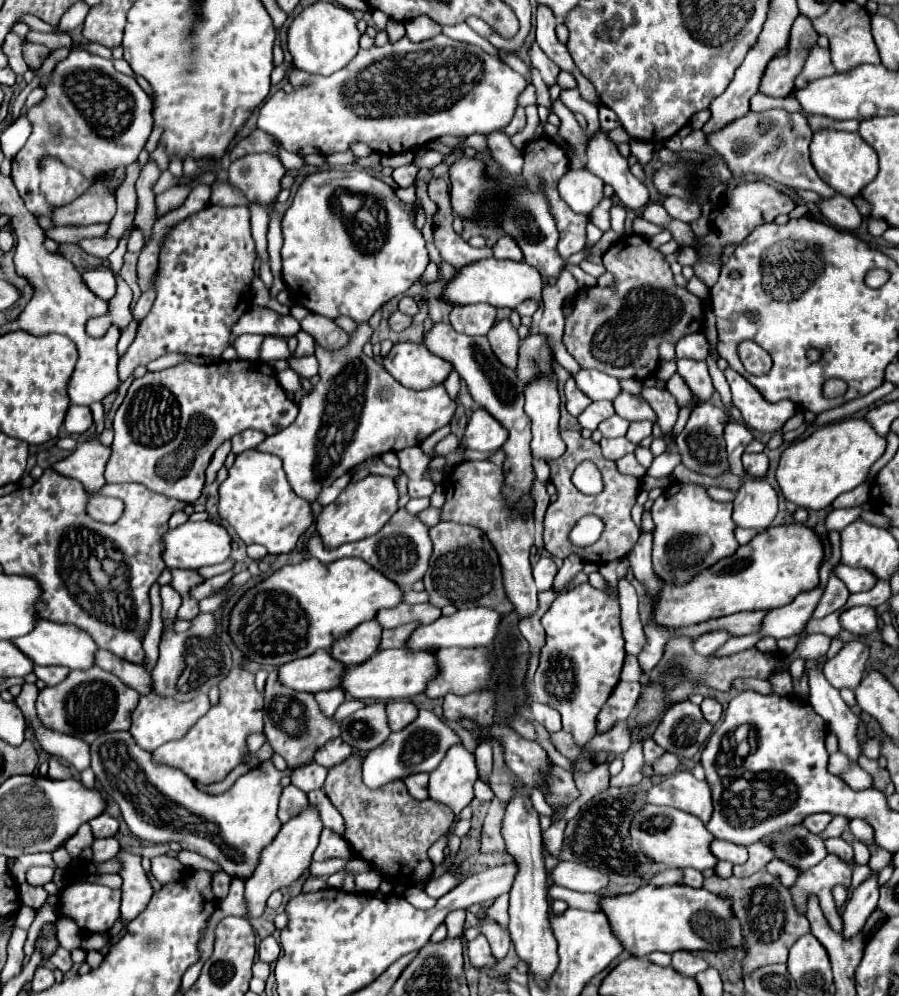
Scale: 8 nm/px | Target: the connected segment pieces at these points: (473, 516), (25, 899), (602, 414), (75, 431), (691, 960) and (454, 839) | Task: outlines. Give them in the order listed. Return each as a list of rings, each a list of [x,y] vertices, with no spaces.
[[[463,461],[459,467],[453,469],[453,473],[445,477],[447,503],[443,505],[441,519],[473,525],[481,529],[485,537],[489,537],[501,561],[503,587],[507,591],[507,597],[513,603],[519,619],[525,619],[531,617],[539,607],[537,589],[533,585],[531,563],[529,563],[529,549],[535,543],[535,523],[533,517],[523,521],[515,513],[505,511],[503,497],[501,497],[501,481],[503,481],[503,471],[491,461]]]
[[[21,883],[19,897],[21,897],[23,905],[29,905],[33,909],[41,909],[45,905],[45,901],[49,899],[49,893],[43,887],[33,887],[29,883]]]
[[[595,401],[595,403],[591,403],[591,405],[579,415],[579,425],[585,427],[585,429],[589,429],[589,431],[595,431],[597,425],[599,425],[603,419],[611,417],[613,413],[615,413],[615,411],[613,411],[613,403],[611,403],[611,401]]]
[[[71,405],[67,415],[65,415],[65,421],[63,421],[63,427],[67,433],[71,435],[83,435],[85,431],[89,431],[93,425],[93,415],[91,415],[91,409],[89,407],[81,407],[81,405]]]
[[[677,951],[677,953],[673,953],[673,963],[671,963],[671,967],[673,967],[677,973],[685,975],[685,977],[695,977],[697,973],[709,969],[709,965],[707,965],[699,955],[695,955],[695,953],[691,953],[691,951]]]
[[[453,745],[441,765],[429,775],[429,797],[449,805],[453,809],[455,819],[449,830],[448,847],[451,853],[456,853],[461,839],[453,833],[453,827],[460,820],[460,812],[473,799],[473,783],[477,781],[475,755],[463,745]]]

